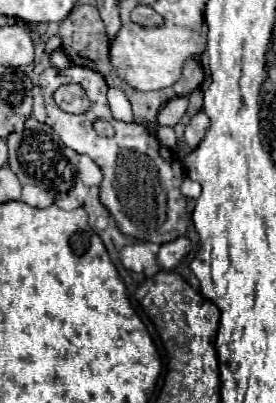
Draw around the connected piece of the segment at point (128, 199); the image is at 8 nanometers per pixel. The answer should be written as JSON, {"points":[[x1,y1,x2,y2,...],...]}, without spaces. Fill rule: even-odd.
{"points":[[49,67,41,73,41,89,47,107,47,125,61,137,61,141,69,149,81,155,89,155,101,167,103,183,99,197,101,203,107,207,107,211,113,215,119,231,139,241,151,241,157,245,183,237,187,231,187,213,185,213,187,199,179,191,179,185,183,183,185,177,183,163,173,155,171,149,161,147,157,139,143,125,109,119,111,111,105,99,109,87,103,75,87,67,71,67,71,69],[65,83,83,85,85,95,91,101,91,107,85,113,69,115,59,107,55,107,53,91],[97,117,111,121,111,125,115,127,115,137,109,139,109,137,99,137,95,133,93,119]]}

